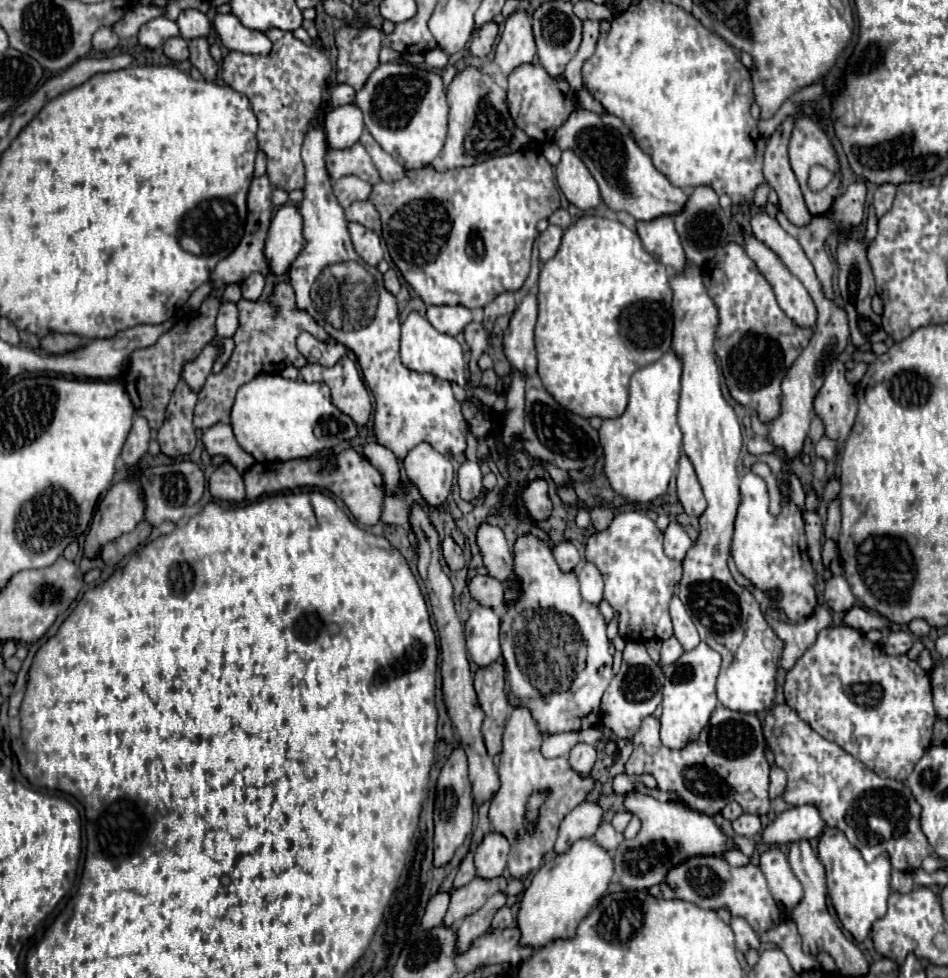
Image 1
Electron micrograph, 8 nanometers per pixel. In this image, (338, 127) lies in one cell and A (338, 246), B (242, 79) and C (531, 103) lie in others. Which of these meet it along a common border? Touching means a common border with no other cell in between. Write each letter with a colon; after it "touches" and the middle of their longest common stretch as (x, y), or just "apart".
A: touches (325, 137)
B: touches (323, 117)
C: apart

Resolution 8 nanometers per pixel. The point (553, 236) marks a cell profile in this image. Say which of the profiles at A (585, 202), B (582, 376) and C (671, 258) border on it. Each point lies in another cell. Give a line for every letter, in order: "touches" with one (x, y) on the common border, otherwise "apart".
A: apart
B: touches (557, 249)
C: apart

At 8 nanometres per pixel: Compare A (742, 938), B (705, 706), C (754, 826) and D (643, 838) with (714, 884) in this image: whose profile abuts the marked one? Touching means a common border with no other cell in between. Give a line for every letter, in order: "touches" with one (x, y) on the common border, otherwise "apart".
A: touches (747, 922)
B: apart
C: apart
D: touches (688, 858)

